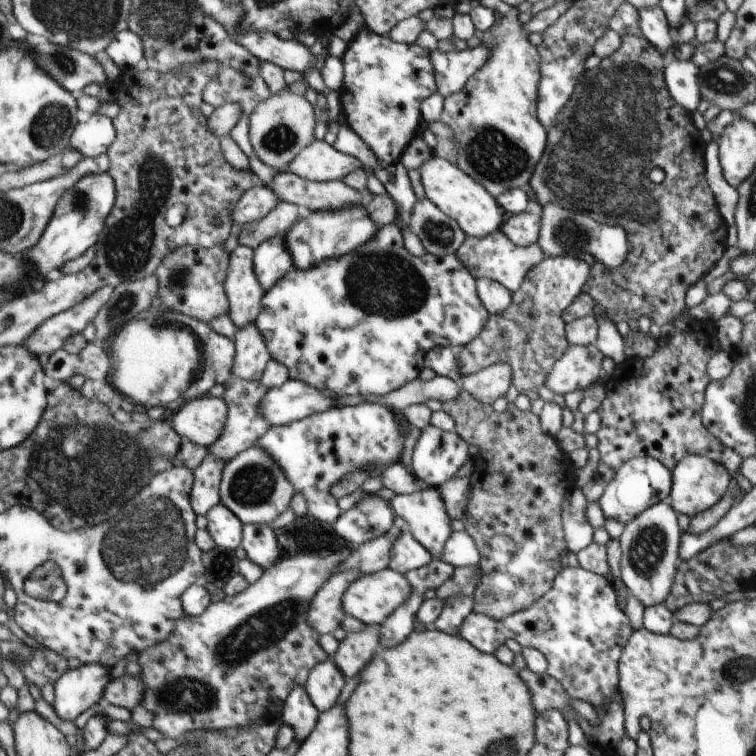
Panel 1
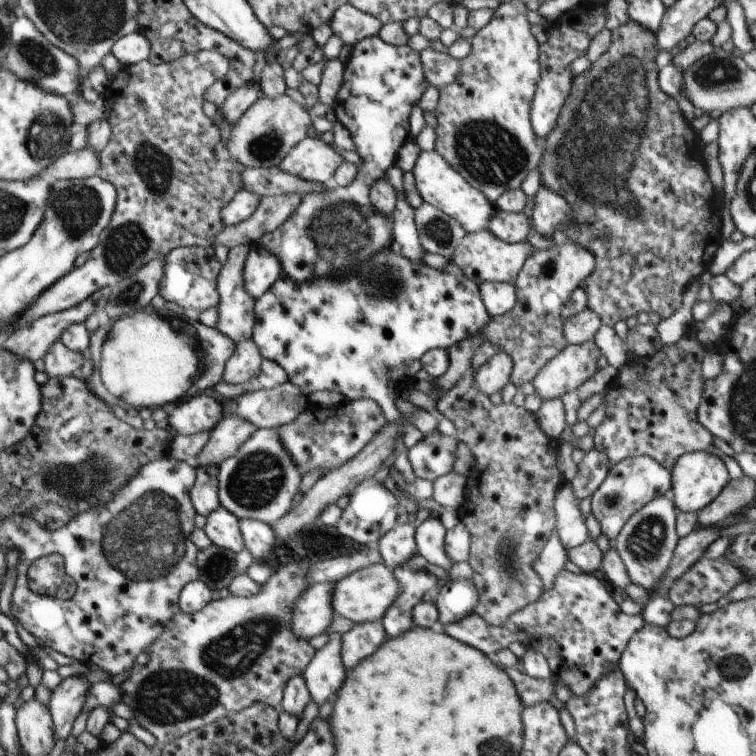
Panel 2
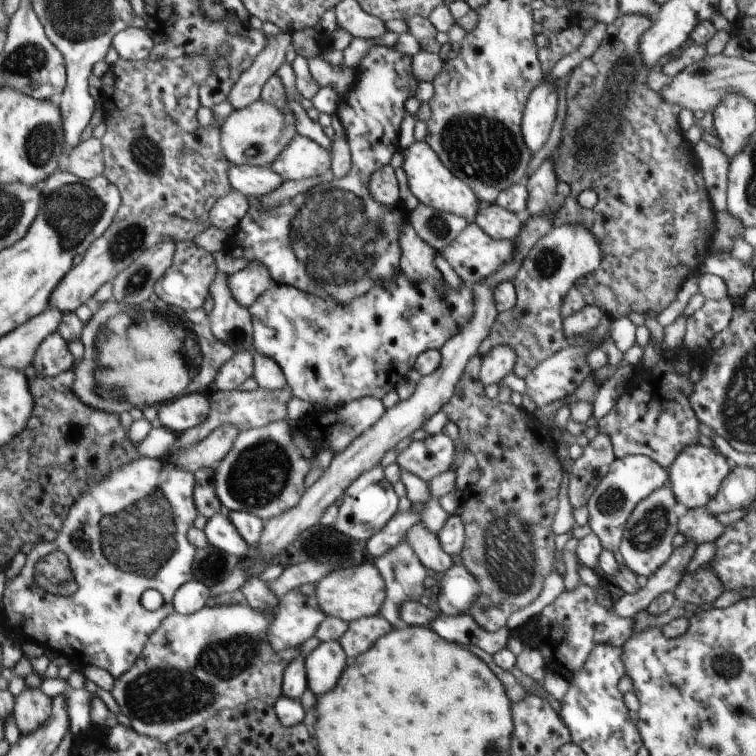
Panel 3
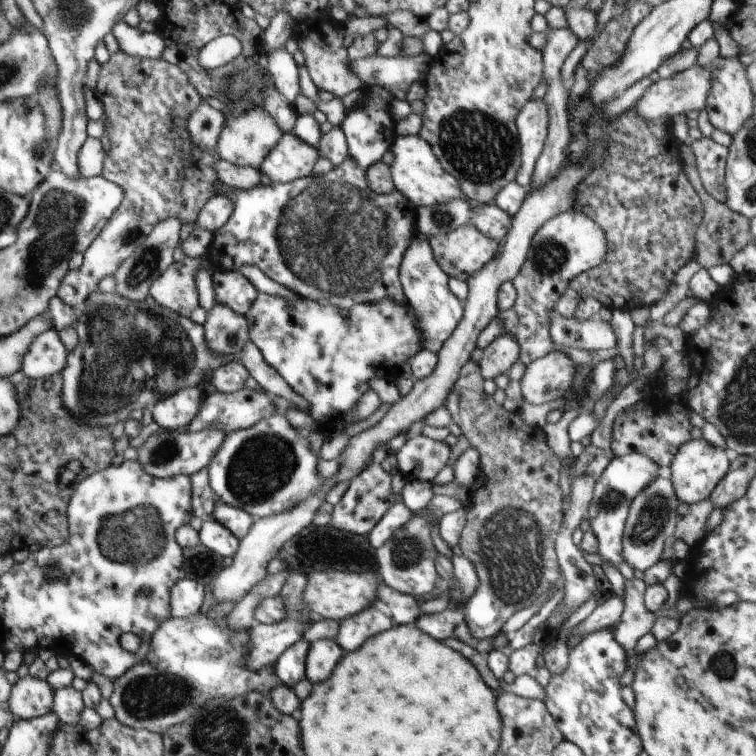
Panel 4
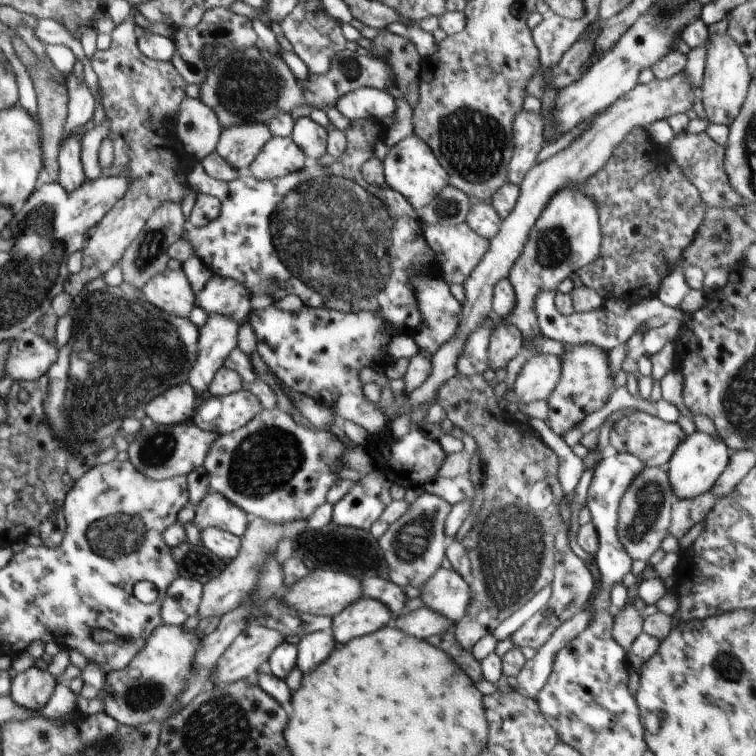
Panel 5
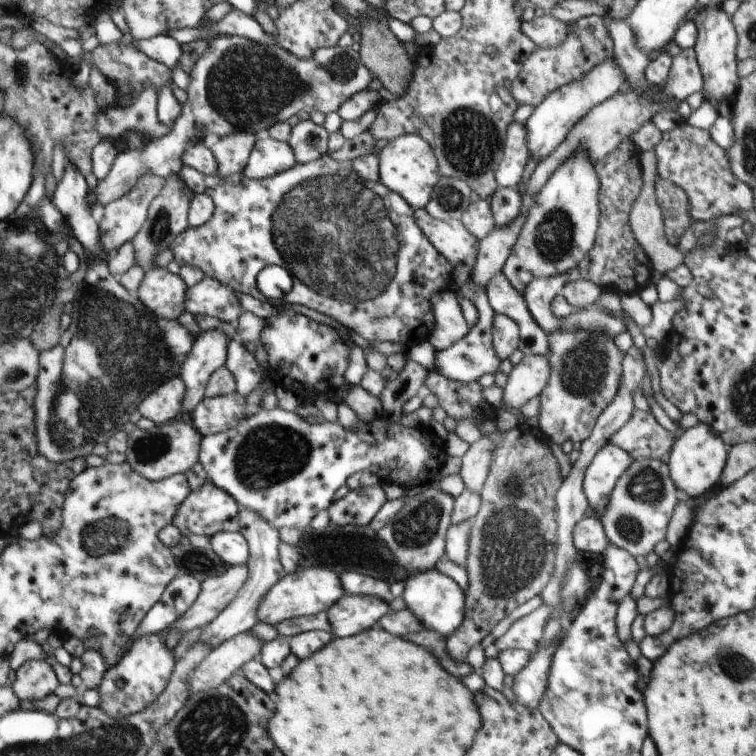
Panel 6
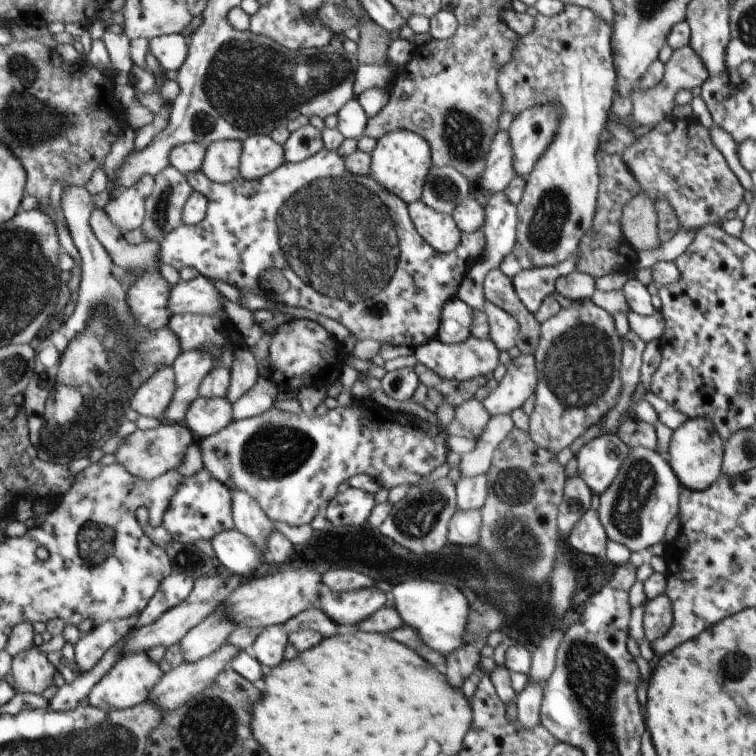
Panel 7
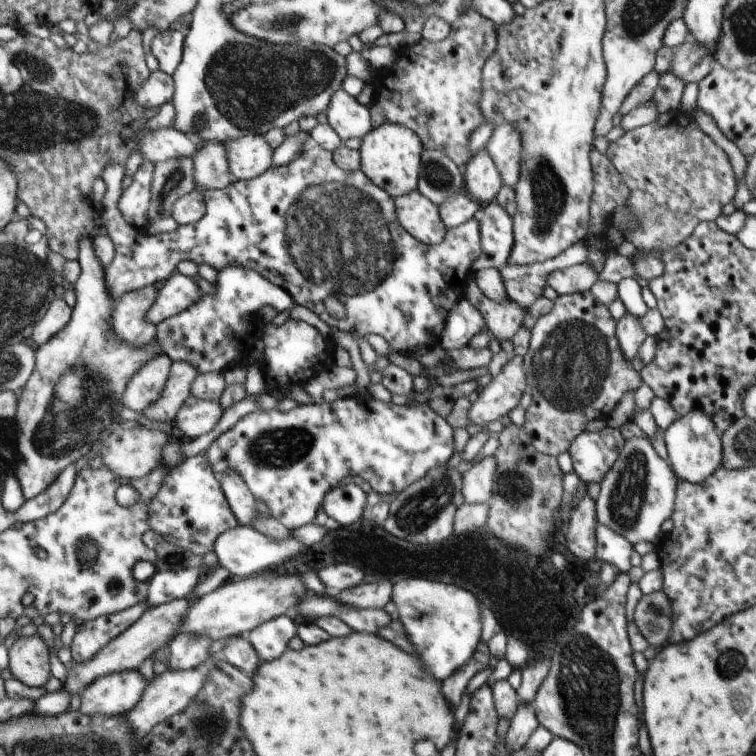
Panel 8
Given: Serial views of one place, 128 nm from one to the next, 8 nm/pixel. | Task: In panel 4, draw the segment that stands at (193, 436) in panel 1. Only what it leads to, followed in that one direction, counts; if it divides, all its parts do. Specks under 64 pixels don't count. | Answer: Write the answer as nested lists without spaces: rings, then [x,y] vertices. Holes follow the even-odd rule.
[[[194,387],[160,398],[151,408],[153,420],[162,430],[184,430],[197,416],[204,396],[204,387]]]

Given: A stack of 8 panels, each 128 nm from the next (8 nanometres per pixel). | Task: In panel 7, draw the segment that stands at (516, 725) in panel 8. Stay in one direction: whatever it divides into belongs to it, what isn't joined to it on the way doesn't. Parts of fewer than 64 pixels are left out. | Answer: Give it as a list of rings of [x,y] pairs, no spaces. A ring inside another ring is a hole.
[[[530,681],[524,689],[516,696],[516,710],[518,725],[527,729],[533,729],[539,723],[539,712],[541,709],[544,692],[544,684]]]

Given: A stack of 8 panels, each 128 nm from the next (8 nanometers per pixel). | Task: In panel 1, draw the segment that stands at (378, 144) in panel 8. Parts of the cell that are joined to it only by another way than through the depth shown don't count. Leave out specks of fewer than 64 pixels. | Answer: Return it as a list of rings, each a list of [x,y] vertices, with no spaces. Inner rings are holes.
[[[433,155],[418,168],[418,171],[426,198],[452,218],[467,236],[483,238],[492,232],[499,231],[507,215],[498,202],[481,185],[478,185],[476,180],[466,176],[456,165]]]

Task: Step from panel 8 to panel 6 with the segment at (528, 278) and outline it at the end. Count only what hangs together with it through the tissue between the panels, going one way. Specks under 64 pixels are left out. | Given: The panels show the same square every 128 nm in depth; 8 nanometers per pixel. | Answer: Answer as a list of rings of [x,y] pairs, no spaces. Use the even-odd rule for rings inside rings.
[[[568,274],[556,275],[548,278],[535,278],[526,285],[523,297],[527,302],[527,307],[531,312],[534,320],[544,329],[547,335],[557,331],[558,329],[569,331],[590,331],[593,333],[601,333],[613,339],[619,334],[626,333],[626,324],[622,318],[609,313],[599,302],[591,304],[590,308],[583,309],[580,314],[564,317],[563,319],[556,318],[551,309],[551,302],[554,297],[561,292],[562,285],[568,281]]]

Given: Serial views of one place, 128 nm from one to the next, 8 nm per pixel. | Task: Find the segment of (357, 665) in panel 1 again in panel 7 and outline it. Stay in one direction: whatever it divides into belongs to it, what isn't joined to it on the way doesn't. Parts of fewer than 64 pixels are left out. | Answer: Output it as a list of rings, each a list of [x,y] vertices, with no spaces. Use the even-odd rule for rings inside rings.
[[[322,585],[321,609],[339,626],[360,625],[370,615],[386,604],[386,594],[370,587],[348,592],[335,593],[329,586]]]

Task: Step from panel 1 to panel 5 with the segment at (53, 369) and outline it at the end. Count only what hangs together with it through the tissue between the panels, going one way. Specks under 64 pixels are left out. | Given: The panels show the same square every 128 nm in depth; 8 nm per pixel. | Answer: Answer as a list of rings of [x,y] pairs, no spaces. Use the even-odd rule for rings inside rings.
[[[34,326],[13,342],[7,358],[6,376],[14,381],[38,380],[47,374],[58,357],[58,346],[39,335]]]

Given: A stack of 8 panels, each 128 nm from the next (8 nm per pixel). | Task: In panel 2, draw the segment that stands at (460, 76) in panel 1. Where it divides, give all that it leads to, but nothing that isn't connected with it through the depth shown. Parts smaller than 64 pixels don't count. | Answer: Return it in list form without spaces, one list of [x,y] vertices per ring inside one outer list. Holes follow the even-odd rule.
[[[430,47],[420,52],[420,62],[422,62],[424,78],[438,90],[456,82],[454,78],[458,78],[458,74],[461,72],[459,60],[452,58],[450,54],[436,52]]]

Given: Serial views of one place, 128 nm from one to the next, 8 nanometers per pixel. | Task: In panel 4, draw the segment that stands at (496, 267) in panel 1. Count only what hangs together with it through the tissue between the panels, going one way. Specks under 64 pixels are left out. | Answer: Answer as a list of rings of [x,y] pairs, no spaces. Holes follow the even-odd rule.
[[[471,222],[451,230],[448,234],[437,234],[429,238],[434,258],[440,268],[449,276],[467,281],[474,273],[482,270],[499,251],[499,241],[482,234]]]

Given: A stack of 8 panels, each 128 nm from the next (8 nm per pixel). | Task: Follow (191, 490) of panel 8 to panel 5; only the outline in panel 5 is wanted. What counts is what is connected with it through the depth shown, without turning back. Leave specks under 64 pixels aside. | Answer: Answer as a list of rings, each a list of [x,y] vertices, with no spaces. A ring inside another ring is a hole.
[[[209,492],[203,500],[193,507],[193,524],[201,531],[206,527],[216,527],[241,537],[246,530],[246,513],[220,493]]]

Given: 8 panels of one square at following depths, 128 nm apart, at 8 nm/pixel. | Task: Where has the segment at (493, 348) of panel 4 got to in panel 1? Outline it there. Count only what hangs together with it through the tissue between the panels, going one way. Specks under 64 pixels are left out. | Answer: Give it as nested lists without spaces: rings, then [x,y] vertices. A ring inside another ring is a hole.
[[[498,362],[475,374],[462,375],[458,381],[466,392],[470,392],[484,405],[492,405],[504,397],[513,381],[513,371],[510,364]]]

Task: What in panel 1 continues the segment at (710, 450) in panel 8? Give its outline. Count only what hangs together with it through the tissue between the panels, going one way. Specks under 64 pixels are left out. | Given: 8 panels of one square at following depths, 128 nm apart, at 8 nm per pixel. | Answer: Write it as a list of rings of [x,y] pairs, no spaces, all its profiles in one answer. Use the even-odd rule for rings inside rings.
[[[698,454],[684,456],[671,472],[673,482],[669,503],[677,514],[685,514],[691,518],[719,502],[731,491],[734,481],[734,478],[730,477],[728,470],[721,463],[713,462],[706,456]]]

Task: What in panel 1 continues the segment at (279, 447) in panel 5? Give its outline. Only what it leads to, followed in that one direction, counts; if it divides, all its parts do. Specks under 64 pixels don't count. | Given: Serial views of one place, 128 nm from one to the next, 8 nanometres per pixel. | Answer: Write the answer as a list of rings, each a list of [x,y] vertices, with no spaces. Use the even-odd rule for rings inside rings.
[[[258,444],[240,452],[222,468],[219,487],[220,503],[224,504],[243,524],[266,524],[274,522],[288,510],[296,492],[280,470],[278,462],[270,458]]]

